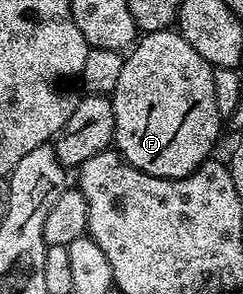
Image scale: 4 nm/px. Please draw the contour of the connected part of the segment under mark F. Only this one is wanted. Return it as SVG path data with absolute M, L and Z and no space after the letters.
M166 29L164 31L147 31L136 40L135 46L125 55L123 70L119 73L119 85L115 85L112 93L113 112L115 113L115 125L117 134L115 136L116 150L129 162L135 165L143 173L151 177L163 177L164 179L182 179L187 177L192 171L196 171L200 163L206 162L213 151L213 146L217 143L217 138L221 135L221 123L223 117L219 113L219 105L215 105L215 81L213 80L214 68L191 45L184 39L180 31L176 29Z

